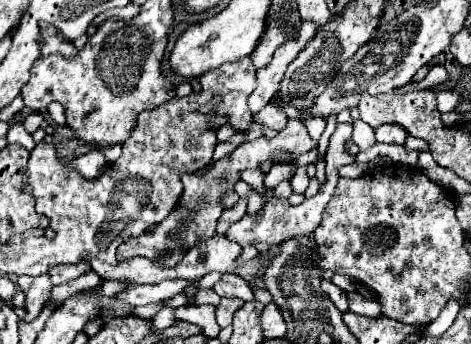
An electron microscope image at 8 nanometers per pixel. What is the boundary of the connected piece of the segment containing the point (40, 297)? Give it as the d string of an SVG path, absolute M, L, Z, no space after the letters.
M49 274L33 278L31 288L25 292L25 306L23 308L25 308L27 314L25 314L23 322L31 322L31 320L35 320L39 316L39 312L43 310L47 298L51 294L51 288L53 288L53 284L51 284Z

